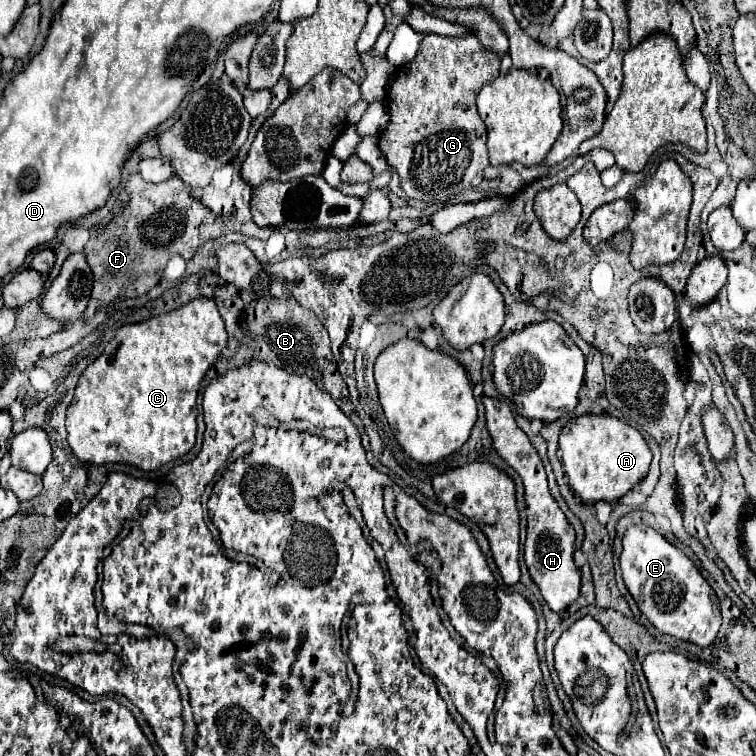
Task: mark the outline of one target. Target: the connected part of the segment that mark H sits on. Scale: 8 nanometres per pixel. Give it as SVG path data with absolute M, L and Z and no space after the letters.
M483 396L485 416L487 416L487 430L491 434L493 446L497 454L521 476L525 486L525 512L527 512L527 540L525 540L525 564L533 582L537 584L543 600L553 612L565 612L577 598L579 598L579 582L581 572L573 564L575 552L575 530L567 522L565 514L553 500L543 464L537 456L537 450L529 442L527 434L515 424L513 412L507 402Z

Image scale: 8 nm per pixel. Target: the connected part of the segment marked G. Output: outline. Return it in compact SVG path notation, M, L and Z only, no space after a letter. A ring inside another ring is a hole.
M425 36L417 56L395 70L393 82L387 90L387 106L391 122L379 136L379 150L399 174L403 192L419 202L447 200L463 190L473 190L483 180L483 170L489 166L487 154L487 128L481 120L475 100L485 84L491 84L499 76L499 56L481 48L475 36Z

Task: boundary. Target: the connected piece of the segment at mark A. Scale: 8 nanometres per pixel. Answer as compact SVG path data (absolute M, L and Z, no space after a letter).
M585 414L585 416L577 416L571 422L565 424L565 428L559 434L559 448L563 450L561 462L563 462L563 470L569 478L569 486L571 490L583 500L583 504L597 504L597 502L617 502L619 498L623 498L635 484L639 484L647 472L649 472L649 464L651 464L651 450L645 442L645 438L639 434L639 430L627 426L625 422L617 420L615 416L609 414Z

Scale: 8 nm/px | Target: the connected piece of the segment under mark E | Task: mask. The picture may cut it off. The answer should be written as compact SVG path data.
M637 524L623 536L619 566L629 594L657 632L691 642L699 648L713 644L721 628L719 598L679 548L671 546L657 530Z

